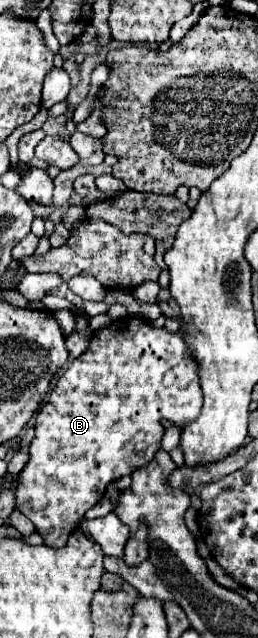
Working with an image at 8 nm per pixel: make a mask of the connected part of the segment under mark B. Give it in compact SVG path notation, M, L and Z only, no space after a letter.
M127 315L93 333L87 351L71 361L51 391L47 405L35 415L35 437L29 445L29 461L19 475L17 509L33 521L49 547L65 545L87 509L103 497L109 483L131 475L155 457L161 449L165 423L185 427L199 417L203 395L197 373L199 363L187 353L179 331L171 333L165 327L153 327L143 317Z

